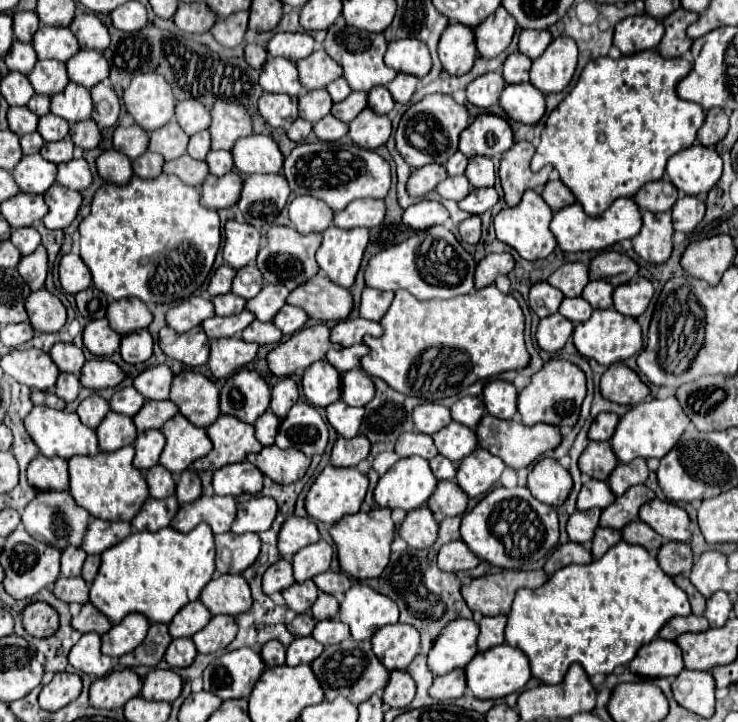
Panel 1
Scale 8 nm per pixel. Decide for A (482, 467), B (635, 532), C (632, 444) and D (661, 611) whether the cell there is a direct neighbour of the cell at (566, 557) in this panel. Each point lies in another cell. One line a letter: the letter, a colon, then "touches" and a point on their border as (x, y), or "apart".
A: apart
B: apart
C: apart
D: touches (572, 563)

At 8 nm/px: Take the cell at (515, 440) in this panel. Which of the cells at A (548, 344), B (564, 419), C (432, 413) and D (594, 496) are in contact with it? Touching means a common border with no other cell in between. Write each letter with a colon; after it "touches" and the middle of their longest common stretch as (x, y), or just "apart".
A: apart
B: touches (540, 423)
C: apart
D: apart

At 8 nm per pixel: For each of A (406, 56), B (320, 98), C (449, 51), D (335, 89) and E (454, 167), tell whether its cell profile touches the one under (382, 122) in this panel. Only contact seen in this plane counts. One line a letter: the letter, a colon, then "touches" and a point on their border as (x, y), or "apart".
A: apart
B: apart
C: apart
D: apart
E: apart

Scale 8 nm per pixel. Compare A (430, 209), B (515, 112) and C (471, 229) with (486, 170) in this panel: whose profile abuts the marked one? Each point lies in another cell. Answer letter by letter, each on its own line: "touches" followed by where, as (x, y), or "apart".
A: apart
B: apart
C: apart

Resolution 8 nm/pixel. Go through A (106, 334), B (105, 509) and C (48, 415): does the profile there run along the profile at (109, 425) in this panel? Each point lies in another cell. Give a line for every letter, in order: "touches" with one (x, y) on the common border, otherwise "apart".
A: apart
B: touches (115, 449)
C: touches (97, 439)

